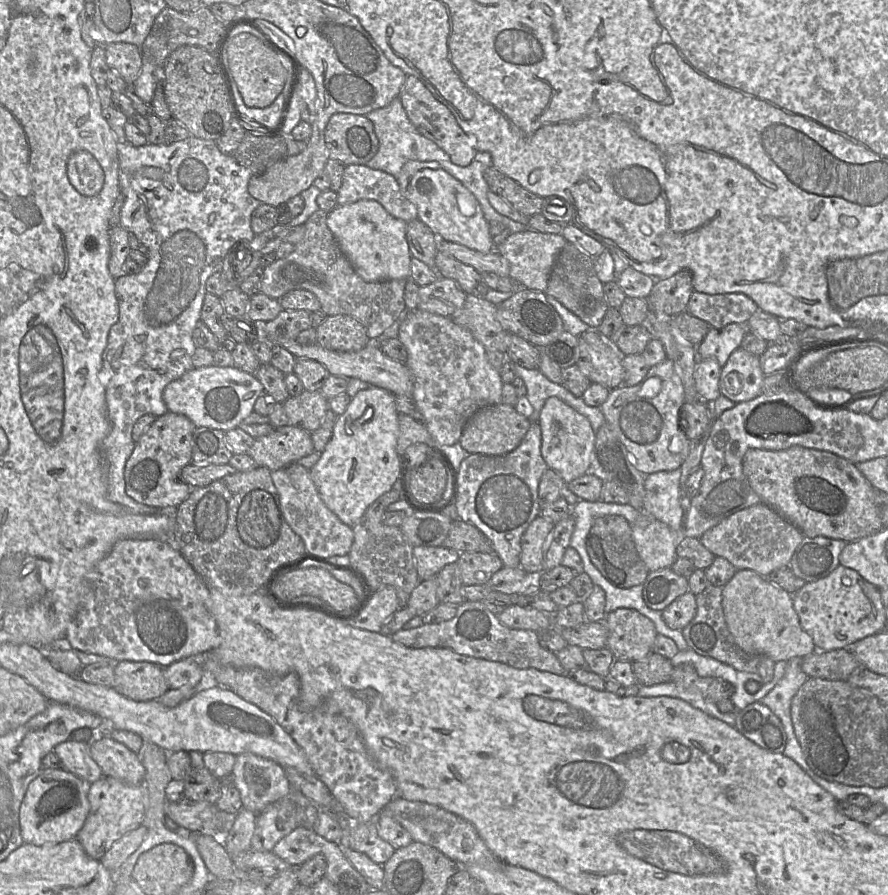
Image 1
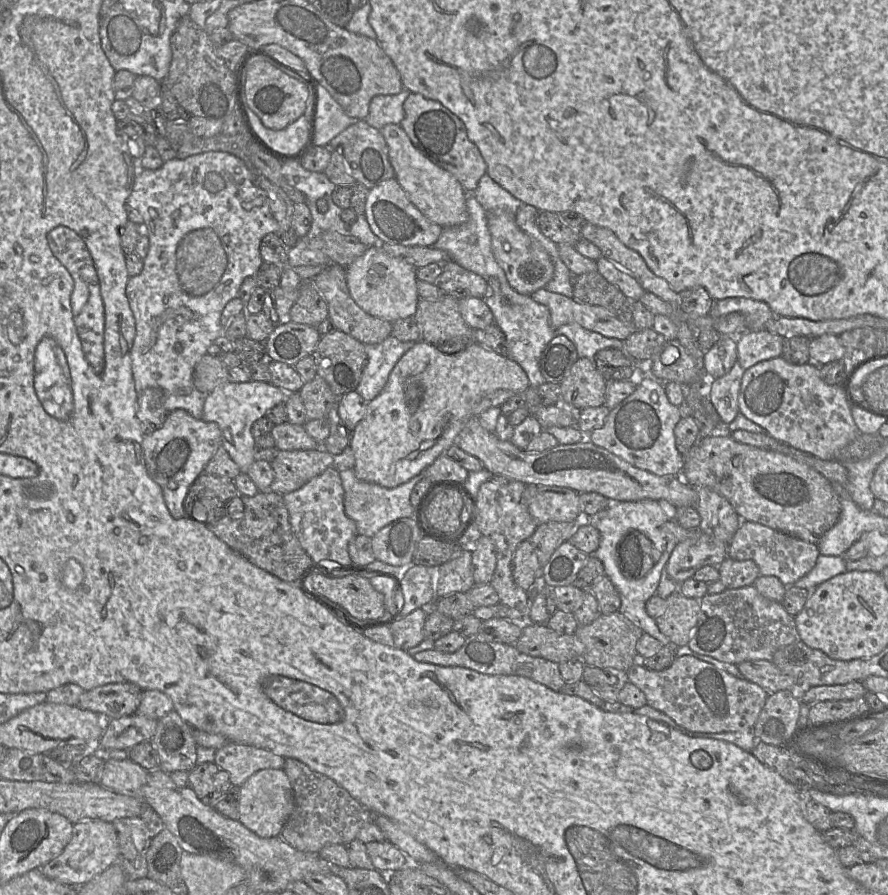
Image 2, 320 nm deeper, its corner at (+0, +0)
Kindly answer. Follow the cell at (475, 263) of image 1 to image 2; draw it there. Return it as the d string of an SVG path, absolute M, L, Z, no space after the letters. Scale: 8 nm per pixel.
M545 288L535 291L530 297L549 308L554 330L563 324L577 323L585 329L622 341L636 330L632 323L622 322L602 306L582 303Z

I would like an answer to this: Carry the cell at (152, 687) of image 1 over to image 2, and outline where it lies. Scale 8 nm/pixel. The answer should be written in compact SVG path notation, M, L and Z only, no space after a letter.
M133 683L106 684L84 691L77 706L105 714L113 720L134 714L141 703L143 692Z

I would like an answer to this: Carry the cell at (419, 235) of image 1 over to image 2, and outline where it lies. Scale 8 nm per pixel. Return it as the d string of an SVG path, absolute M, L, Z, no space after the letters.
M489 213L487 218L492 252L504 270L509 285L525 296L531 296L535 291L545 288L554 275L554 265L547 251L518 227L515 214Z

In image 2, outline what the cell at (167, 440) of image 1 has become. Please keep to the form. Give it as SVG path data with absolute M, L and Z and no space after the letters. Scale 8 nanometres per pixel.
M183 409L168 412L160 428L144 435L142 448L147 472L160 486L173 518L185 517L184 499L189 487L204 472L206 464L220 445L222 435L217 423L196 419Z

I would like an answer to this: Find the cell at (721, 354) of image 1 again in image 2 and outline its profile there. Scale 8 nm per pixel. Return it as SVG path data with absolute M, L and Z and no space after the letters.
M767 329L744 331L735 337L737 361L745 370L758 362L781 356L784 337Z

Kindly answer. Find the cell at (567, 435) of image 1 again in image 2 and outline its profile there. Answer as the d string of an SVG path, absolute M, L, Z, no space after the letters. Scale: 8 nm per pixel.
M423 340L416 342L413 347L410 348L395 364L383 390L378 396L376 396L374 399L367 403L366 413L364 417L352 430L349 447L353 451L355 457L353 471L356 478L365 482L380 485L385 488L395 488L409 481L411 478L426 469L430 464L435 461L436 458L444 454L445 451L454 444L455 438L462 430L465 423L470 418L474 417L475 406L478 405L487 394L499 389L512 390L514 393L524 393L529 386L529 379L518 363L510 359L508 356L500 355L492 350L481 346L477 342L472 343L464 350L454 354L443 353L435 345L427 343Z

